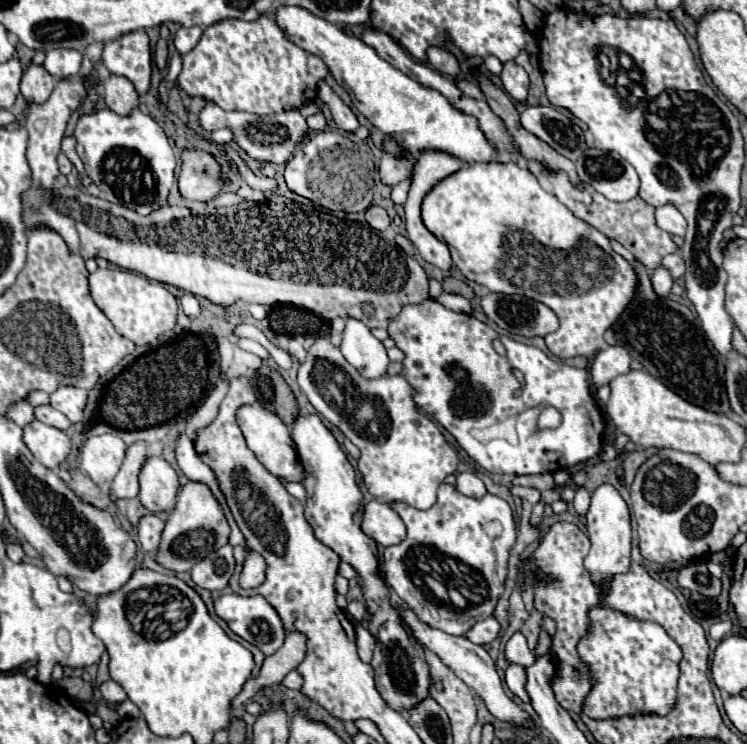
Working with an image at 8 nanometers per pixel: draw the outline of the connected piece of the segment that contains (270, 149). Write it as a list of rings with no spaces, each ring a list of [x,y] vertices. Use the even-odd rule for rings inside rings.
[[[206,101],[206,107],[200,113],[200,123],[202,123],[202,129],[206,133],[210,133],[214,129],[222,129],[222,127],[230,129],[234,133],[234,143],[240,149],[244,149],[250,159],[256,159],[256,161],[262,161],[262,163],[276,163],[276,165],[286,163],[292,157],[296,145],[302,141],[302,137],[308,131],[306,119],[296,109],[258,117],[254,113],[238,113],[238,111],[228,113],[228,111],[222,111],[212,101]]]

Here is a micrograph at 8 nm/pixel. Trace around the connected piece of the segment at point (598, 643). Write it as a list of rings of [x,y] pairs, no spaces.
[[[594,607],[588,613],[590,629],[578,641],[578,657],[588,665],[592,689],[584,699],[582,713],[590,719],[614,719],[634,715],[666,715],[676,705],[678,663],[682,651],[678,643],[652,621],[638,621],[610,607]]]

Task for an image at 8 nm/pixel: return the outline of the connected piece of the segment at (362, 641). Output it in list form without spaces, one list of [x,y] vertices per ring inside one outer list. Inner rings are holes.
[[[360,623],[356,625],[356,645],[358,645],[358,657],[364,663],[370,663],[372,651],[374,651],[374,637]]]

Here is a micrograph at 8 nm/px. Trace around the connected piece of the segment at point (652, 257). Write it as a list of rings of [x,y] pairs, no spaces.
[[[546,171],[546,177],[554,189],[554,195],[576,215],[580,217],[584,223],[592,225],[594,229],[598,229],[600,233],[604,233],[610,239],[616,239],[618,243],[622,243],[638,261],[642,261],[648,269],[654,269],[662,263],[664,255],[676,253],[676,245],[672,241],[672,235],[662,231],[656,221],[654,221],[654,207],[644,203],[640,197],[630,199],[628,203],[612,203],[606,197],[602,197],[600,193],[596,193],[590,185],[586,185],[584,189],[576,189],[570,185],[568,177],[562,171]]]

